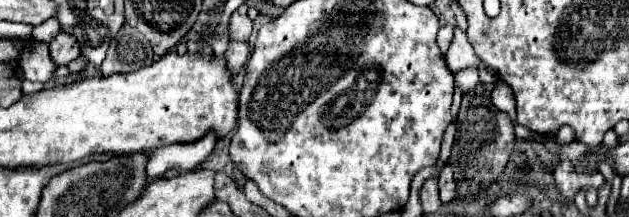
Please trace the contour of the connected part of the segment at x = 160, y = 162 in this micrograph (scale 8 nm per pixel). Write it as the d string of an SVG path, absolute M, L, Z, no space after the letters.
M211 132L193 144L175 144L175 146L163 146L151 150L147 156L147 178L159 178L167 170L179 170L187 172L199 166L215 148L215 136Z

